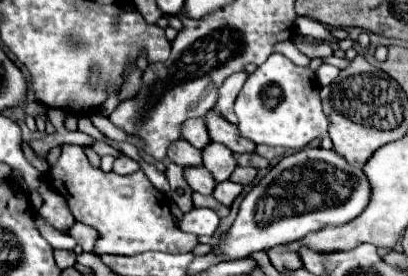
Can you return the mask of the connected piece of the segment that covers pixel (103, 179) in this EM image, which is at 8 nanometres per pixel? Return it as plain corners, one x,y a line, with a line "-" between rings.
64,145
60,159
50,167
48,183
66,199
76,221
98,231
94,255
134,255
144,251
188,253
198,245
194,235
174,227
168,197
162,195
142,171
132,175
116,175
114,171
104,173
88,163
82,147

